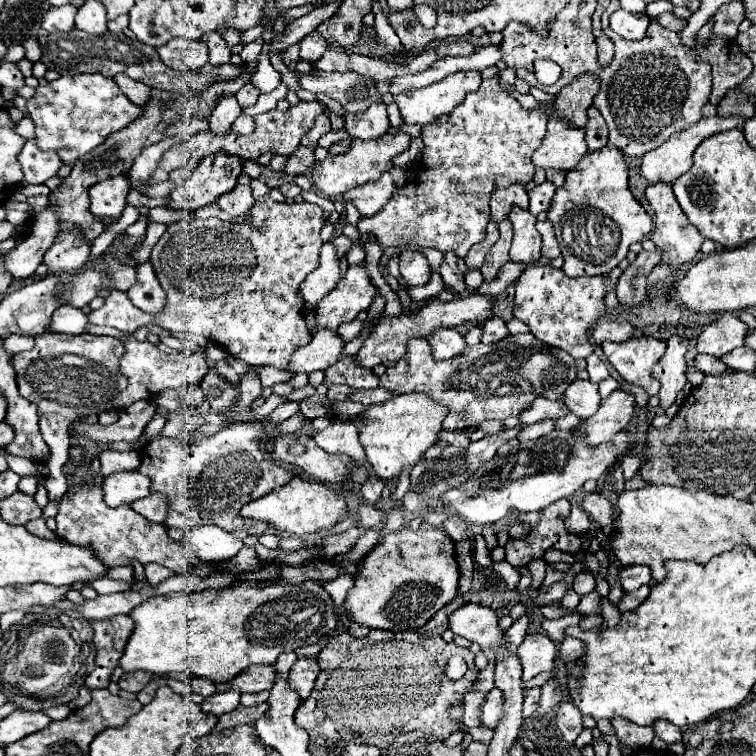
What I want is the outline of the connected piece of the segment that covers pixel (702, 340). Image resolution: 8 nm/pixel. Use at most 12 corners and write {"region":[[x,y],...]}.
{"region":[[722,314],[696,338],[700,354],[722,358],[744,346],[748,326]]}

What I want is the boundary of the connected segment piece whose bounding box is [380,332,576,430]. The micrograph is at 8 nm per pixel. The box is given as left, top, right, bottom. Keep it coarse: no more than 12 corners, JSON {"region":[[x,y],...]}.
{"region":[[510,334],[444,362],[426,340],[380,376],[448,408],[444,430],[504,420],[576,380],[574,358]]}

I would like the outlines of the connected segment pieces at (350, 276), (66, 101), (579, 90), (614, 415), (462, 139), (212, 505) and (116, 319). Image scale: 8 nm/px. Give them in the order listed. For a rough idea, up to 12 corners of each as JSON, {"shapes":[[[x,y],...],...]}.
{"shapes":[[[366,262],[350,264],[318,302],[314,332],[370,308],[378,290]],[[60,76],[28,100],[64,164],[136,120],[114,78]],[[594,74],[576,76],[554,100],[562,120],[584,128],[600,90]],[[614,390],[578,428],[608,442],[632,420],[634,394]],[[496,78],[422,128],[386,246],[466,252],[534,178],[544,114]],[[262,422],[148,442],[138,470],[164,524],[264,534],[246,502],[294,476]],[[322,208],[170,224],[160,316],[112,290],[92,324],[202,334],[286,370],[312,340],[300,284]]]}

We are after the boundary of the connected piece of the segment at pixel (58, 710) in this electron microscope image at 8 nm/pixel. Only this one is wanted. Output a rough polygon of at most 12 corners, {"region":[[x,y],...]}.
{"region":[[54,704],[42,712],[52,720],[62,720],[70,714],[68,704]]}

